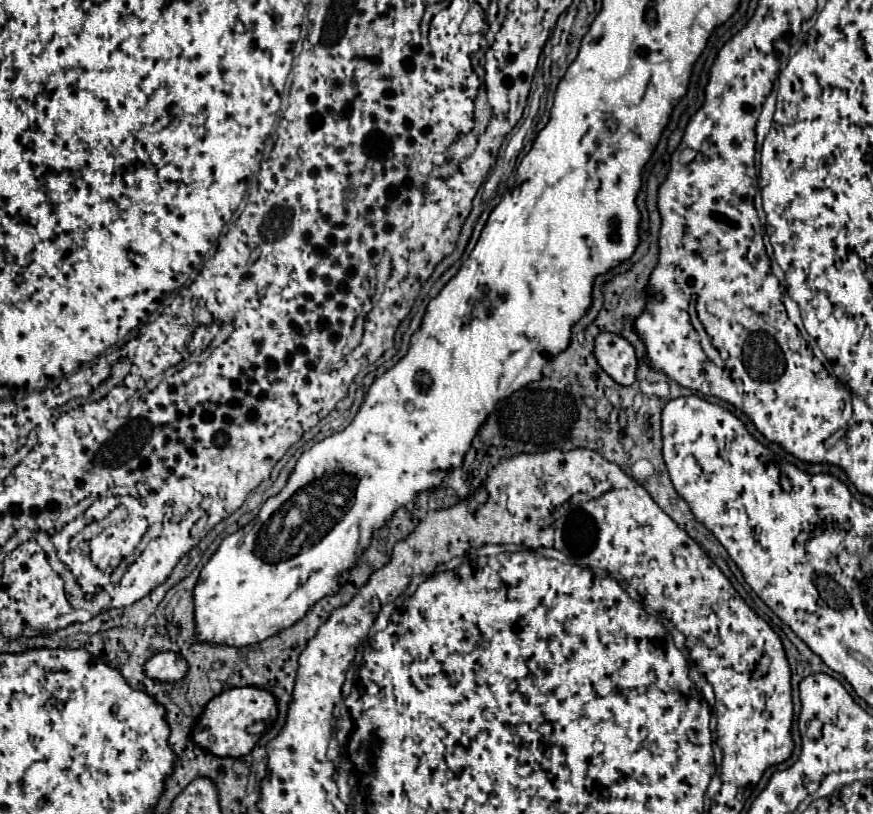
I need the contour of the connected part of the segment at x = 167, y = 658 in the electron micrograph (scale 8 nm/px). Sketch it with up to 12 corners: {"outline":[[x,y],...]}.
{"outline":[[157,652],[147,662],[147,676],[175,682],[189,666],[177,652]]}

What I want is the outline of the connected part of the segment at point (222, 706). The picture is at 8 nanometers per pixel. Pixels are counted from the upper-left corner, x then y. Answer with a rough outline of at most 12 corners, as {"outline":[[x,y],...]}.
{"outline":[[257,686],[229,688],[207,704],[193,740],[241,758],[271,726],[277,700]]}

